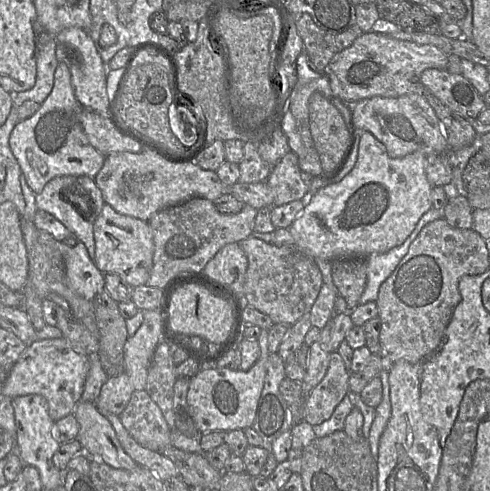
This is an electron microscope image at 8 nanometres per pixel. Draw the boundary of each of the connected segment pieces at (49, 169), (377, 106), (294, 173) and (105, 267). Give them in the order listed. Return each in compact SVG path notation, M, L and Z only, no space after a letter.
M59 62L51 93L35 114L16 124L9 138L10 149L35 194L41 193L44 186L55 177L72 175L94 179L101 170L105 156L89 143L83 132L80 123L83 109L75 97L68 66Z
M422 94L395 98L375 96L350 105L352 121L358 131L368 131L386 148L391 158L403 158L414 152L426 156L449 151L442 122Z
M291 150L272 167L266 183L273 192L273 206L288 204L309 195L309 188L301 178L298 157Z
M105 203L93 222L93 232L96 267L104 274L119 275L132 287L146 285L153 267L154 255L153 234L148 222L120 214Z

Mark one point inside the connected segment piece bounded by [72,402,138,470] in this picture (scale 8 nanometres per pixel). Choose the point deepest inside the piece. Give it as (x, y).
(98, 439)

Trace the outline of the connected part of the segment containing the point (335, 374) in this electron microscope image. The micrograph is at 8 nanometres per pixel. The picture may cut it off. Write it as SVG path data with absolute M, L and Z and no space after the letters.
M332 352L325 376L306 398L304 421L314 426L332 416L335 408L350 391L350 373L339 352Z

